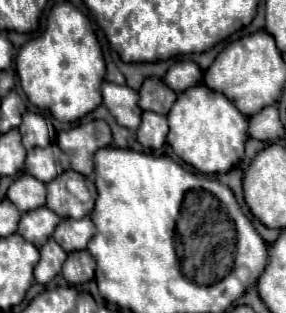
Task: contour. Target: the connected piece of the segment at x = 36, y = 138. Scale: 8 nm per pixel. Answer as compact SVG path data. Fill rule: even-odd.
M28 111L22 119L22 125L18 127L22 133L22 141L26 149L32 147L48 147L50 145L50 137L48 137L48 127L42 115Z

